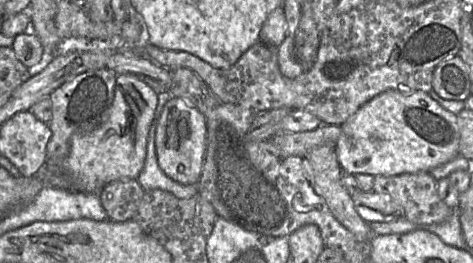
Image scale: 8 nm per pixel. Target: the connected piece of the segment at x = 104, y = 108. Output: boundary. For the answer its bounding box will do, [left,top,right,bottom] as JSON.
[47,69,117,165]

